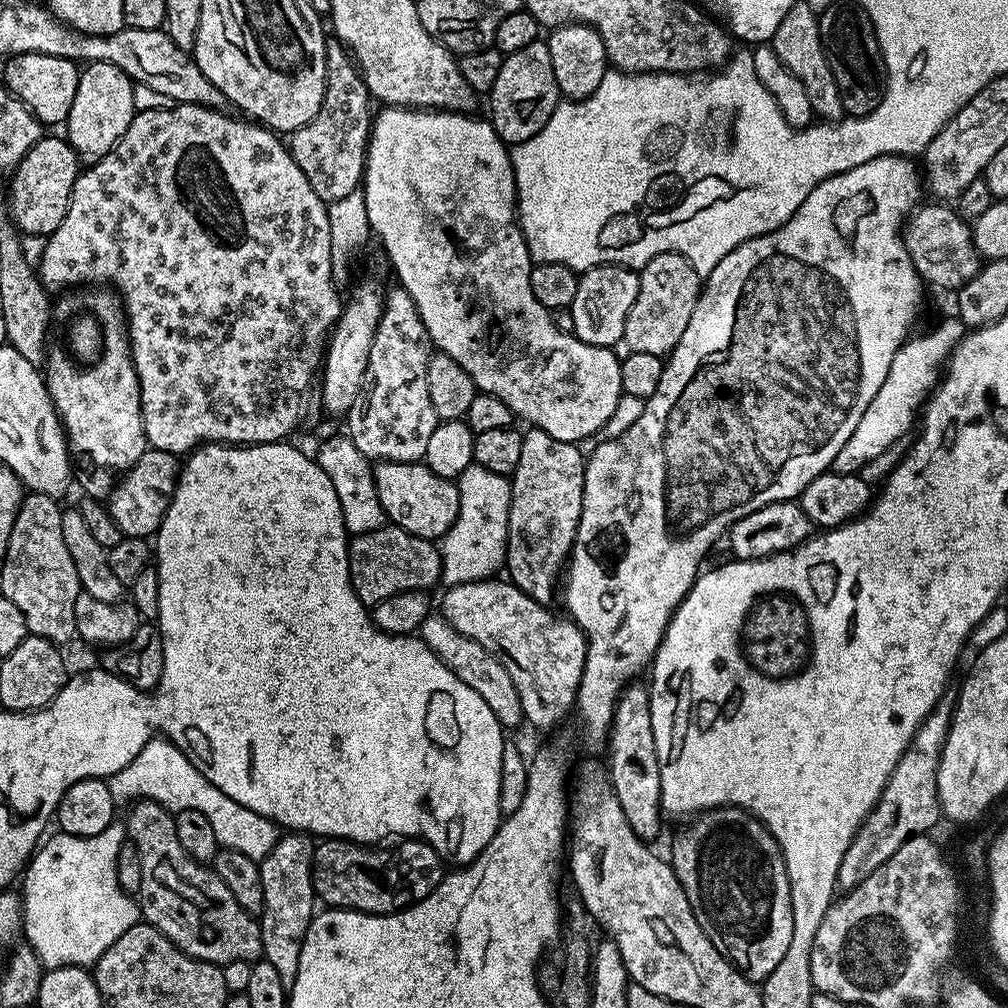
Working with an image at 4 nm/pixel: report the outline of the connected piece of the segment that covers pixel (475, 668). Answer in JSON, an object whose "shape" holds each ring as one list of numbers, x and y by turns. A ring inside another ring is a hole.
{"shape":[[440,614,427,616,418,635,453,674,462,678,462,682,466,682,466,686,470,686,470,690,474,690,478,698,482,698,482,702,486,702,486,706,494,710,494,718,498,718,501,728,511,730,525,723,522,702,519,701,518,691,513,679,510,678,510,671,506,670,499,658,490,650,478,646,474,638,466,638,466,634,454,630,454,626,450,626,450,622,446,622]]}

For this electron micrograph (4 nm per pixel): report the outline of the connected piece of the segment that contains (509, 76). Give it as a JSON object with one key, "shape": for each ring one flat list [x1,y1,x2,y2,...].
{"shape":[[543,39,534,41,530,46,522,46,522,50,514,50,505,55,502,70,498,70,498,78,490,93,492,113,490,119,500,139,509,146,521,144,526,138,538,134,542,126,554,114,562,97,558,90,558,82,554,82,554,66,550,66,550,50]]}

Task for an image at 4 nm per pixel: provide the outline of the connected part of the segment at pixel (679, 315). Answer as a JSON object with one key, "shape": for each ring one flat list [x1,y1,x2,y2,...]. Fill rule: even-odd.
{"shape":[[663,252,639,269,638,298,626,314,626,330,623,343,633,352,667,357,678,346,686,326,696,309,702,291,702,278,694,266,682,254]]}

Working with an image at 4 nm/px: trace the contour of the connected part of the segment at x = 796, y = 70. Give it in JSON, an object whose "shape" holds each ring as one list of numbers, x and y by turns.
{"shape":[[797,2,790,6,790,11,787,12,786,18,782,18,778,30,774,30,770,43,774,54,782,58,786,70,790,70,790,74,794,74,794,78,799,78,802,86,806,86,806,94,810,94,813,113,824,122,843,121,846,113,842,106,842,98,838,94,838,82,834,82,834,74,830,74,830,66,826,62,820,37,819,15,810,10,810,6]]}

